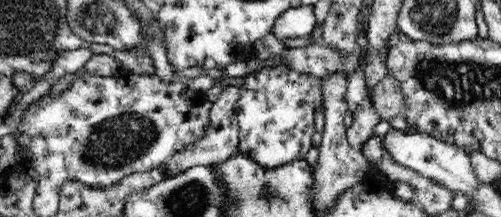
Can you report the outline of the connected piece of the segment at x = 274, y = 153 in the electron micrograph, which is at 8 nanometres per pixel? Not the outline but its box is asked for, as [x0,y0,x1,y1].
[234,67,322,168]

